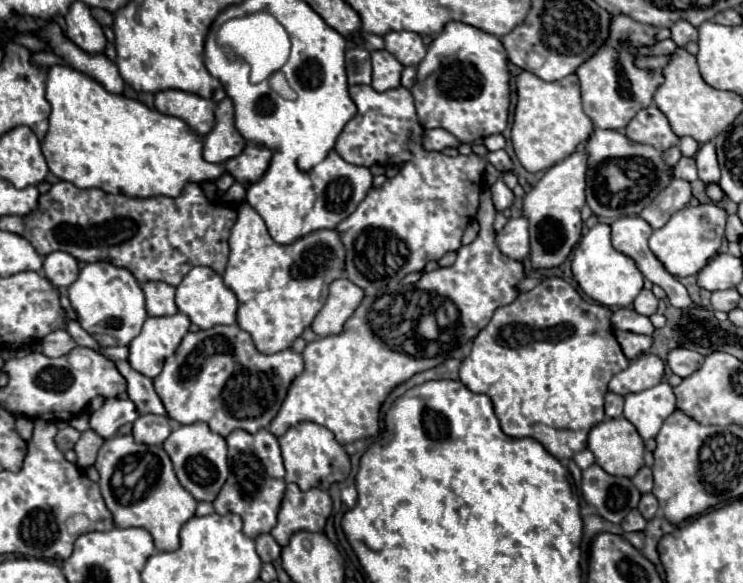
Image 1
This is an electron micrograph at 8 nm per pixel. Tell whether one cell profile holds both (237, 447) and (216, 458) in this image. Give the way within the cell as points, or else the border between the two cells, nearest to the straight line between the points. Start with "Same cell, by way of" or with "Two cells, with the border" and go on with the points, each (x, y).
Two cells, with the border (213, 503), (230, 475), (226, 439)

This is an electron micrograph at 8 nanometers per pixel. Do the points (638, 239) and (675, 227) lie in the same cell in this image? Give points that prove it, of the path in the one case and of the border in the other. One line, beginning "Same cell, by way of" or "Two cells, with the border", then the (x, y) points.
Two cells, with the border (653, 229), (648, 242), (650, 250), (660, 260), (663, 267), (674, 278), (680, 280)

